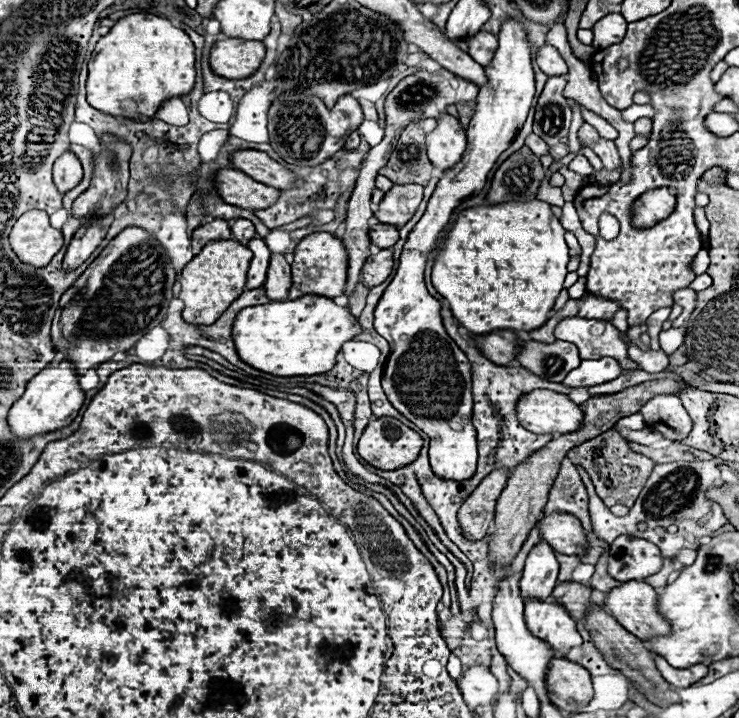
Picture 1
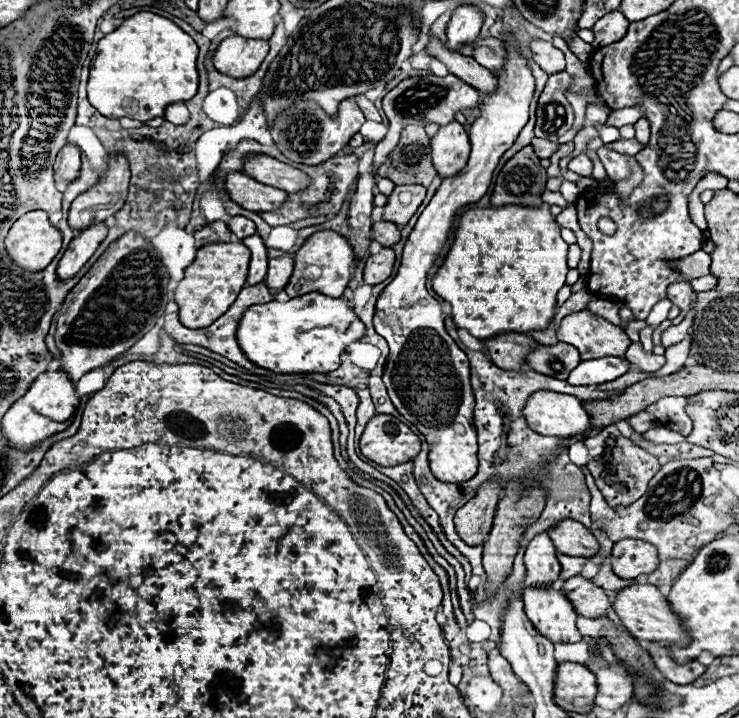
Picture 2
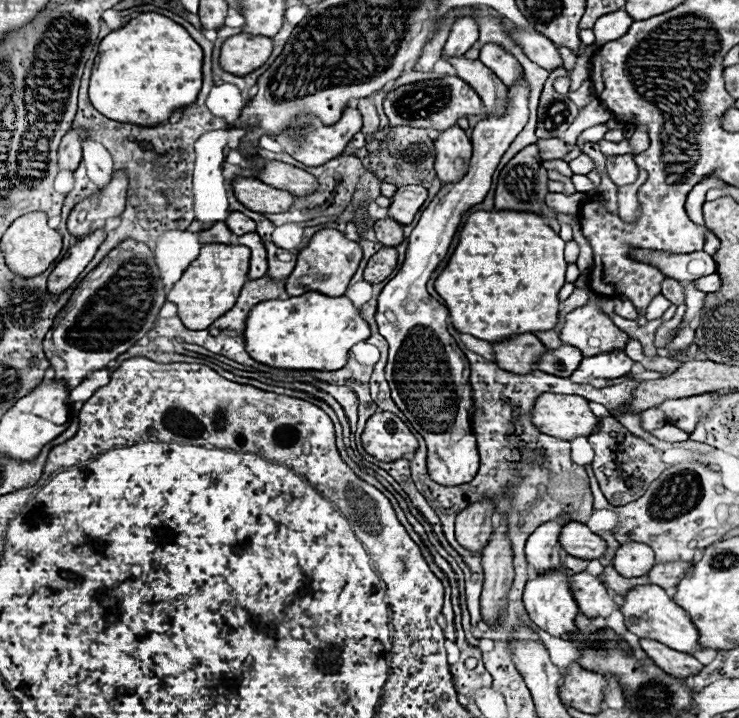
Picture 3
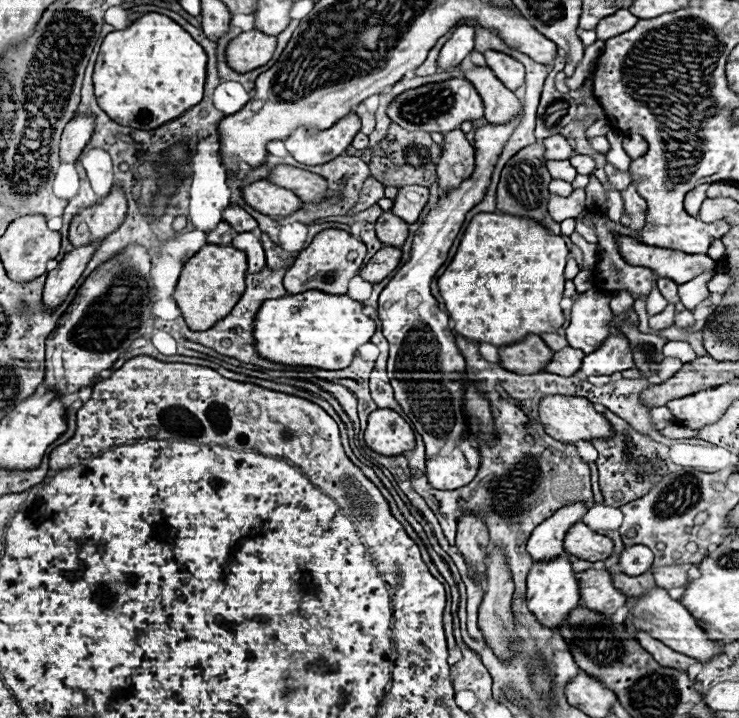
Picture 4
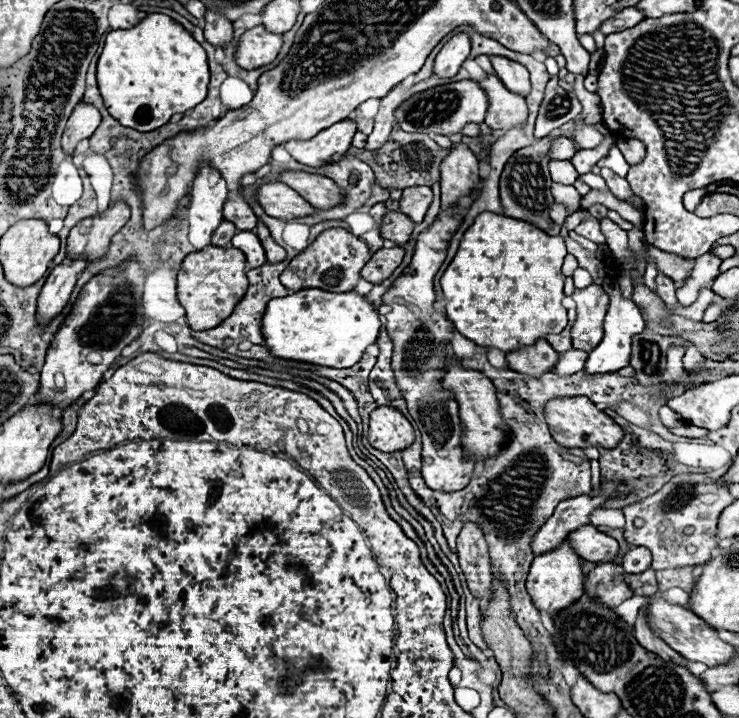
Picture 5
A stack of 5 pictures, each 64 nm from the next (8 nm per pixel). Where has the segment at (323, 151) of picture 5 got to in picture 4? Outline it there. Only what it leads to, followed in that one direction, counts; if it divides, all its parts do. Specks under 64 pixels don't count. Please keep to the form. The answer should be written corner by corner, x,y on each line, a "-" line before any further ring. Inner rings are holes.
350,112
340,118
332,128
318,130
308,134
304,126
294,130
286,140
286,150
306,166
320,166
334,158
338,158
352,142
352,138
360,132
360,118

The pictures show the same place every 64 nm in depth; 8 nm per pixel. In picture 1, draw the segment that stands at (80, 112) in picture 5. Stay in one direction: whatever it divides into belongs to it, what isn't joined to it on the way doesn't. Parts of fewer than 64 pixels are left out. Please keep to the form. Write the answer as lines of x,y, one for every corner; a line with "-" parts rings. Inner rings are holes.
64,152
54,162
54,184
60,194
66,194
74,186
78,186
82,180
82,166
78,158
72,152

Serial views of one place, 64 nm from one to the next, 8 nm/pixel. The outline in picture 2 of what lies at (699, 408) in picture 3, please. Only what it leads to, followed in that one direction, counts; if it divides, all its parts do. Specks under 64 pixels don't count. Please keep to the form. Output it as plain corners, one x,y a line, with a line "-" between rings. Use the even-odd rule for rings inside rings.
664,396
656,400
654,404
646,406
646,412
650,412
660,428
670,428
674,432
680,432
682,436
688,436
692,432
692,420
686,414
686,398
682,396

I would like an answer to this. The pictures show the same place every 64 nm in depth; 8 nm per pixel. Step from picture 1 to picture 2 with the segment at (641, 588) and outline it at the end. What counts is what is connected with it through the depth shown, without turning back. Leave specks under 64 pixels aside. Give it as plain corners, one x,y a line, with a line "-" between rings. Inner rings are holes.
630,584
616,592
614,598
614,610
620,616
624,628
636,638
636,640
648,640
648,642
676,642
680,646
688,644
690,638
686,630
682,628
680,620
672,614
668,608
666,596
660,594
660,590
652,584

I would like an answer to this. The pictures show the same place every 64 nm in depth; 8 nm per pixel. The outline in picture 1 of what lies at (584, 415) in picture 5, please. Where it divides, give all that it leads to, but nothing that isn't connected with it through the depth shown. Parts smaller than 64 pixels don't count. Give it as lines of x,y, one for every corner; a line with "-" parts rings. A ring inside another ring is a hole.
532,390
518,400
516,414
520,424
538,434
568,434
582,424
582,410
566,394
552,390

